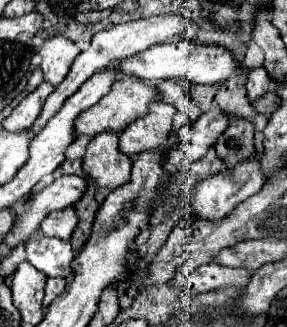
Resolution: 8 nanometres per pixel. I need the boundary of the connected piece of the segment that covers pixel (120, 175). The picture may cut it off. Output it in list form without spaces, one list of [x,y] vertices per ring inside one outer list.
[[[101,132],[87,144],[83,172],[95,182],[97,188],[107,190],[123,186],[129,180],[131,158],[119,152],[115,132]]]

